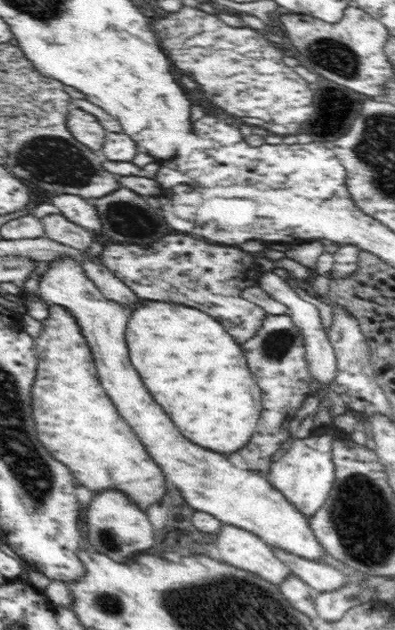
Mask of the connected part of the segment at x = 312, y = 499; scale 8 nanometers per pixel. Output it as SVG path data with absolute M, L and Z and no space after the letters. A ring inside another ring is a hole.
M315 433L308 438L294 439L289 450L272 462L267 473L262 474L275 490L294 505L295 510L308 519L324 506L333 487L335 466L331 460L331 446L335 444L334 440L334 436Z

